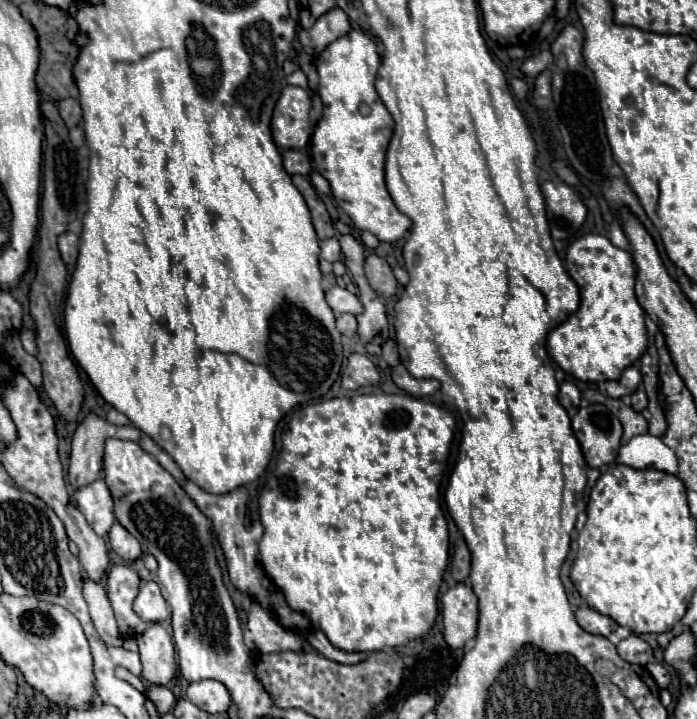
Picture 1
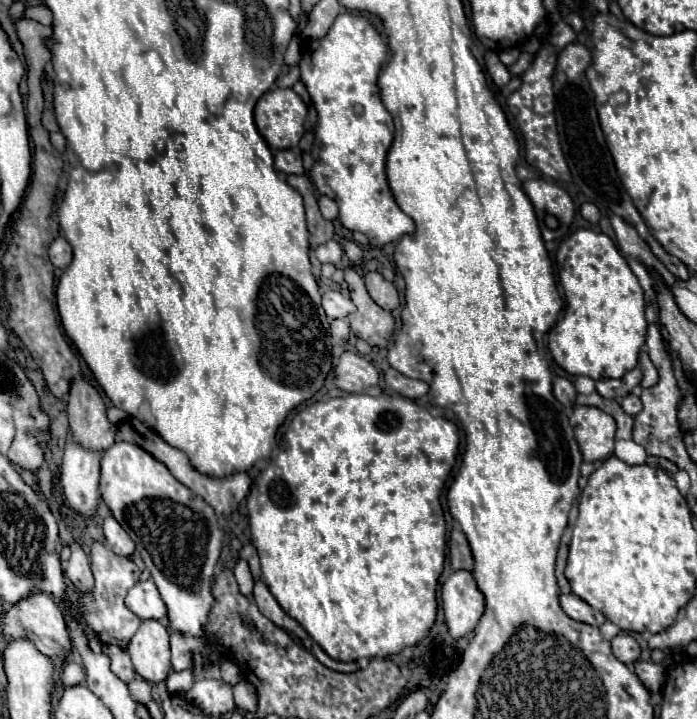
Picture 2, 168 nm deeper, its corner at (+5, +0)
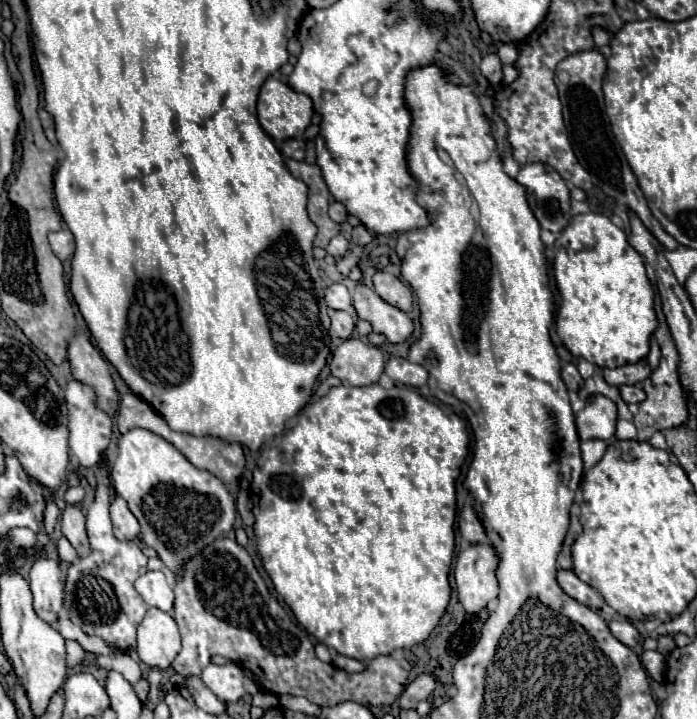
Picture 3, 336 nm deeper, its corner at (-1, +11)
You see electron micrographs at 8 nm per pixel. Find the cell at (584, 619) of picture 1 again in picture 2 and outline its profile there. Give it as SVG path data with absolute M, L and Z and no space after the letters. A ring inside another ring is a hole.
M569 593L569 595L561 595L561 609L575 621L579 623L587 623L593 627L601 627L605 623L605 615L595 611L591 605L587 605L583 599L579 599L577 595Z

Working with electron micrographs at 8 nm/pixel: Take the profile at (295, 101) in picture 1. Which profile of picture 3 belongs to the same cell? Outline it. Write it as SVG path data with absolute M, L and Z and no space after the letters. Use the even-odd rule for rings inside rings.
M267 78L257 100L257 118L273 140L301 138L313 116L309 96L297 94L285 82Z

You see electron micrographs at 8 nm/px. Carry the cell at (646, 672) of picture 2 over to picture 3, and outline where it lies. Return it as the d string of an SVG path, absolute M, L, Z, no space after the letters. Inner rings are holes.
M643 652L641 662L645 666L645 670L649 672L649 676L657 682L663 682L663 674L665 674L665 658L659 652Z

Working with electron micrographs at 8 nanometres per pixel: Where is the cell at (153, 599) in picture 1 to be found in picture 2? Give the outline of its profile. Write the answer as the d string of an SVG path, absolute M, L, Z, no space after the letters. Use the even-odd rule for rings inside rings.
M153 579L147 581L139 581L135 587L129 589L127 597L125 597L125 605L141 619L161 619L167 615L165 603L153 583Z

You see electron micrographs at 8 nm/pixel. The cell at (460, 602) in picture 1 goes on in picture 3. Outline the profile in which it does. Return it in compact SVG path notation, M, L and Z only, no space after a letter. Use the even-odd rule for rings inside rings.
M471 544L457 556L455 562L455 584L459 602L467 612L481 612L499 594L495 570L499 556L491 544Z

